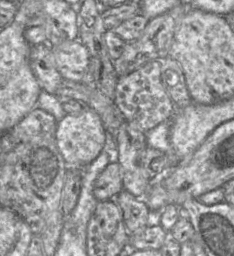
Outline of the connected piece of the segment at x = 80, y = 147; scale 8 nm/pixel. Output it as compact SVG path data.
M86 108L78 115L66 114L57 124L55 142L67 167L85 168L106 147L106 131L100 116Z

